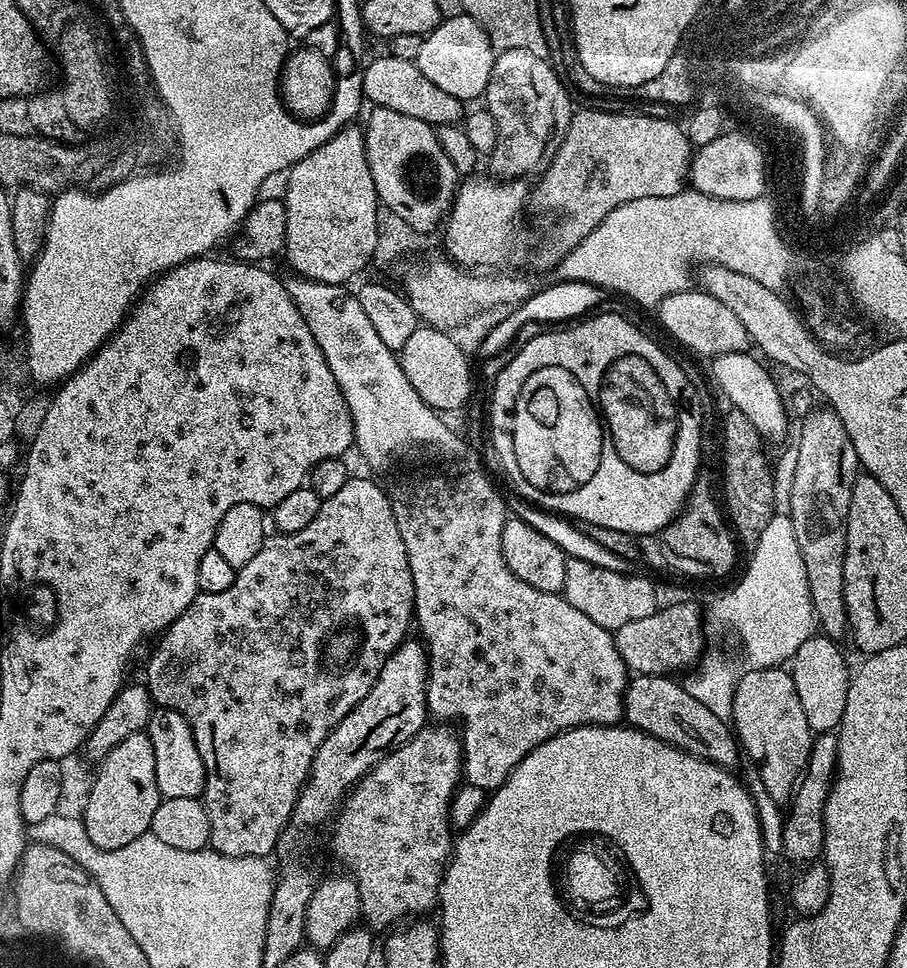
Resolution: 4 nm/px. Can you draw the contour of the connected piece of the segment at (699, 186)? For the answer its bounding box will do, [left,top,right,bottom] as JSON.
[690,130,766,200]

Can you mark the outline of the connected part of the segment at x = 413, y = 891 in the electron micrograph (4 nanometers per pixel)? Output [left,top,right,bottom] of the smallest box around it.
[332,722,462,930]

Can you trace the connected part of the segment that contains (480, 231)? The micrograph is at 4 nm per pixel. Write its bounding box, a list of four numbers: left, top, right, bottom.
[443,175,530,270]

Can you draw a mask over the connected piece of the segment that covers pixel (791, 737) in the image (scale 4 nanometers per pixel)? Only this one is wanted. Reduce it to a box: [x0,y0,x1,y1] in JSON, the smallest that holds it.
[731,667,814,802]

